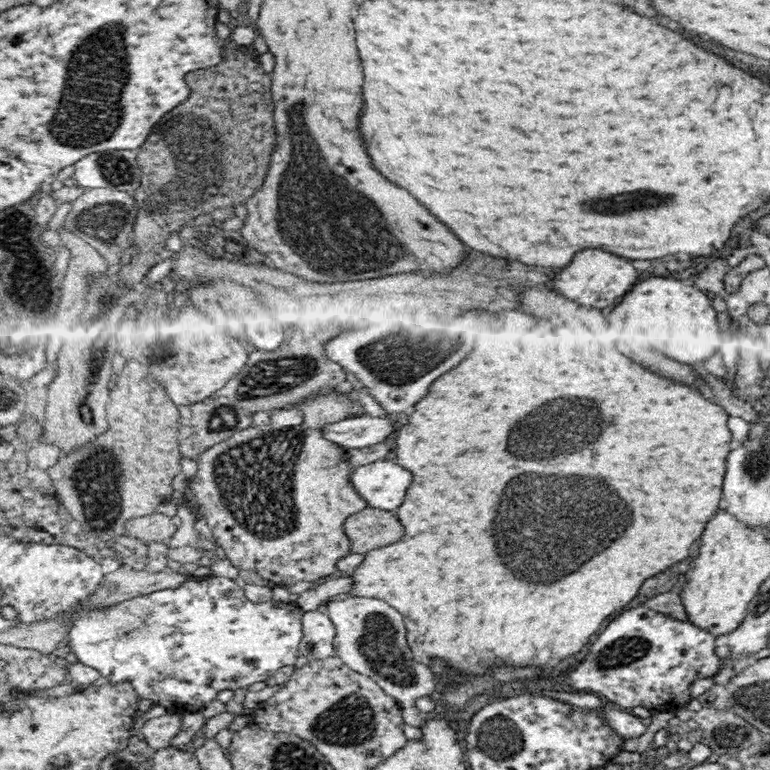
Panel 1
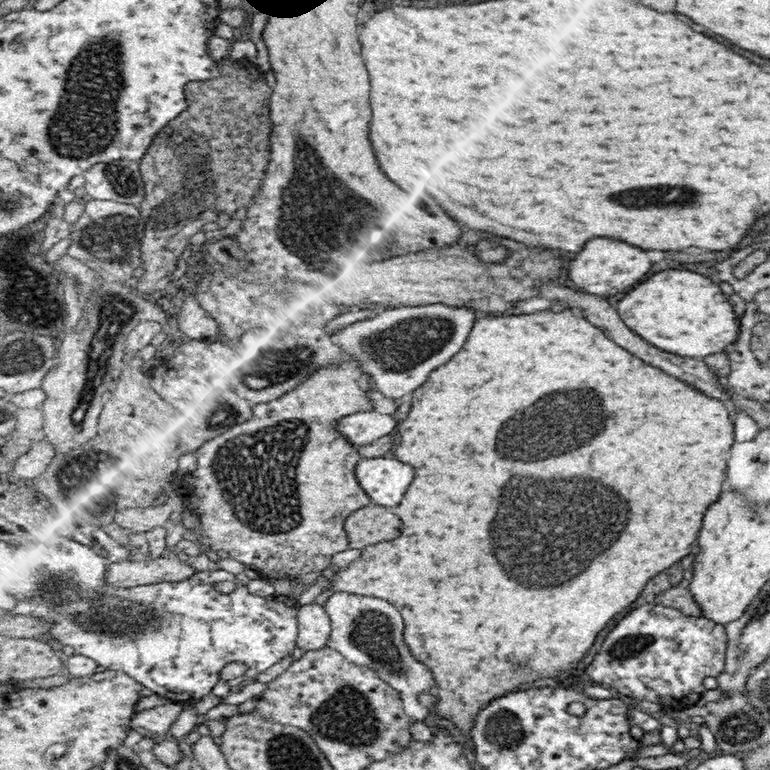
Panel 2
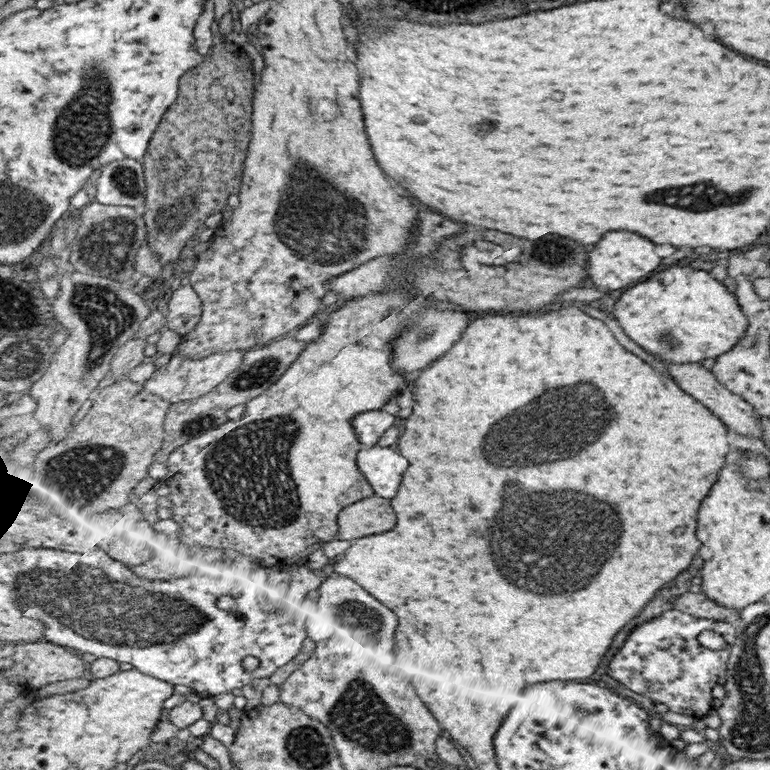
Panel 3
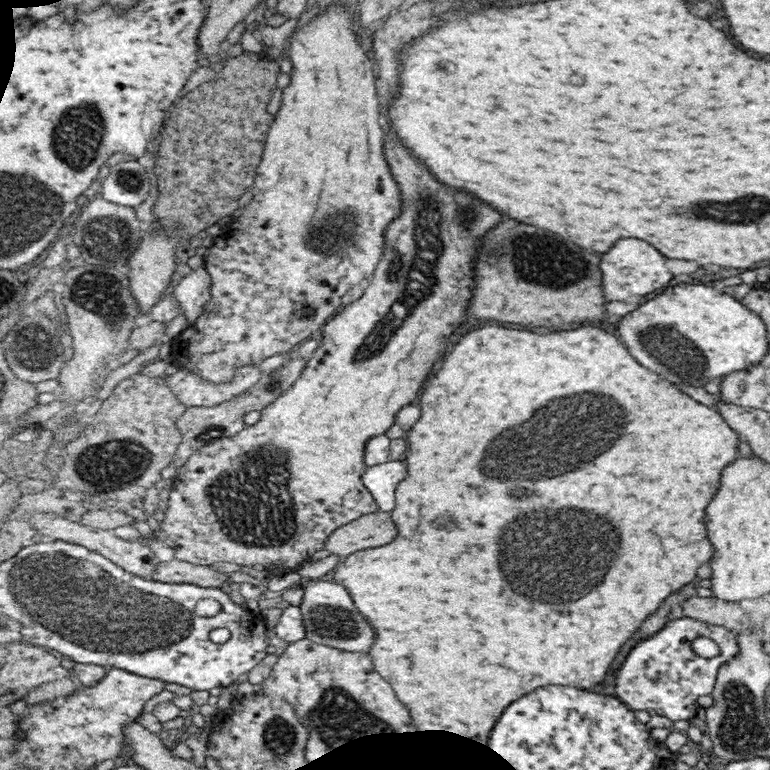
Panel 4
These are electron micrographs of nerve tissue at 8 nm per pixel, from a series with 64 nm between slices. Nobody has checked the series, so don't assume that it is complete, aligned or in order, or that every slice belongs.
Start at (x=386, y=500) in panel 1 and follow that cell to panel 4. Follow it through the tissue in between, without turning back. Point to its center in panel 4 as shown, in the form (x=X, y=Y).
(x=381, y=480)

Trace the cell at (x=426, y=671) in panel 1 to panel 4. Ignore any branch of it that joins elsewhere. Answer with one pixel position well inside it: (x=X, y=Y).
(x=331, y=618)

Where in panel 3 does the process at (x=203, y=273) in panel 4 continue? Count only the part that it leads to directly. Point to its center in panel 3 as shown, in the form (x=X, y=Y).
(x=184, y=307)

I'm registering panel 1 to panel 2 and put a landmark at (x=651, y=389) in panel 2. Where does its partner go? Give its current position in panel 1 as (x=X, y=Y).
(x=655, y=397)

